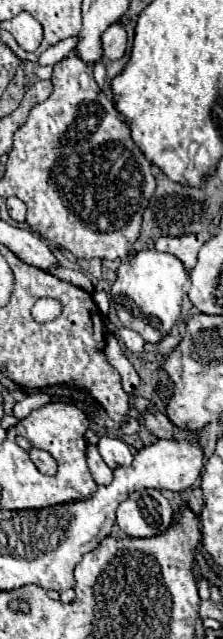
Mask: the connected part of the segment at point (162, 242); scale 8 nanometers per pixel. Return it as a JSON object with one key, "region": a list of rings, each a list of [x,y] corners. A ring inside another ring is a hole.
{"region":[[[158,235],[156,237],[156,249],[166,251],[176,255],[184,267],[190,271],[196,265],[196,257],[200,247],[204,245],[204,235],[180,235],[180,237],[170,237],[170,235]]]}

